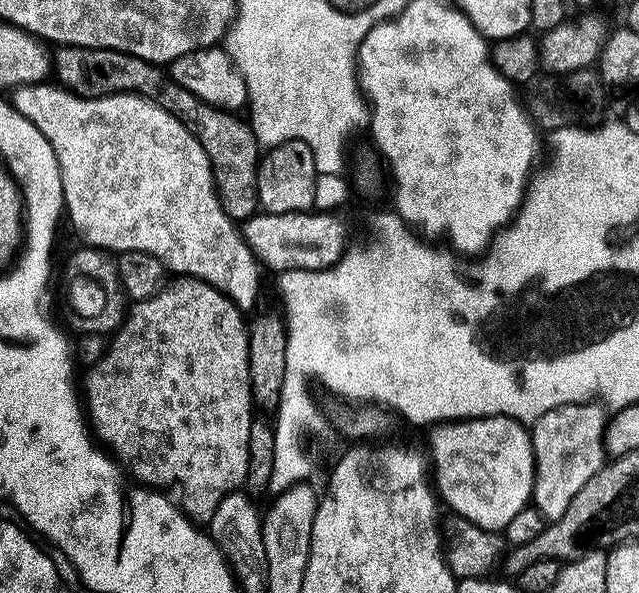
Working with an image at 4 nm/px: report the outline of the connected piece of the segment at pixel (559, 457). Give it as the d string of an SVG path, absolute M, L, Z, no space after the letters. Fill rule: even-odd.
M597 400L576 401L573 405L561 405L552 411L544 411L529 426L530 442L534 452L533 508L547 522L560 519L568 511L568 503L576 499L576 493L600 471L608 460L604 431L608 413Z

